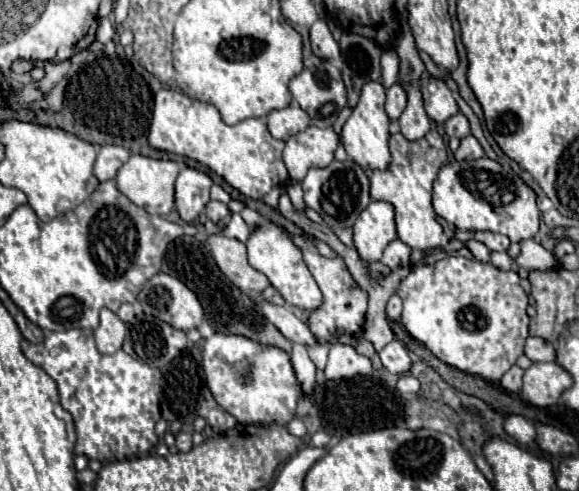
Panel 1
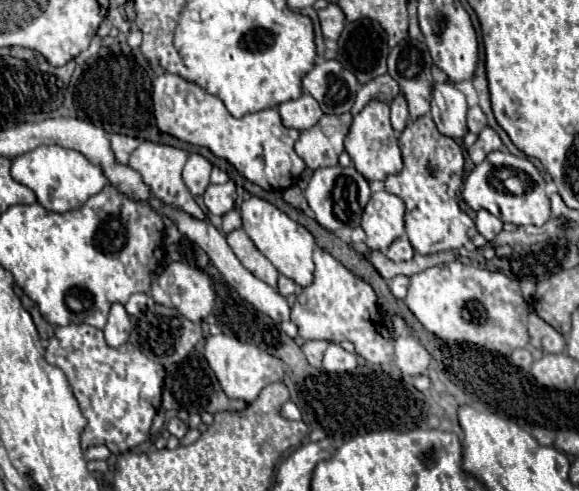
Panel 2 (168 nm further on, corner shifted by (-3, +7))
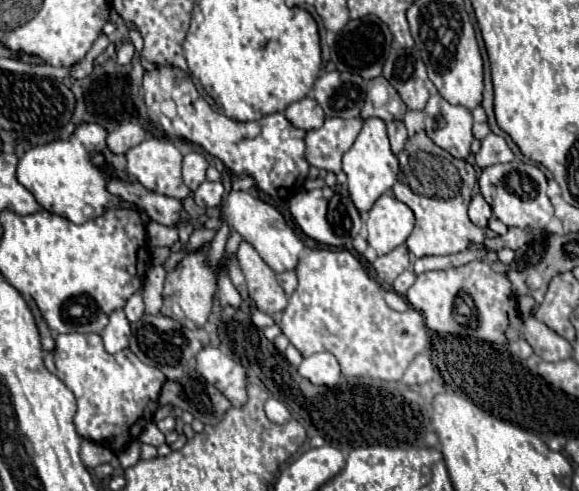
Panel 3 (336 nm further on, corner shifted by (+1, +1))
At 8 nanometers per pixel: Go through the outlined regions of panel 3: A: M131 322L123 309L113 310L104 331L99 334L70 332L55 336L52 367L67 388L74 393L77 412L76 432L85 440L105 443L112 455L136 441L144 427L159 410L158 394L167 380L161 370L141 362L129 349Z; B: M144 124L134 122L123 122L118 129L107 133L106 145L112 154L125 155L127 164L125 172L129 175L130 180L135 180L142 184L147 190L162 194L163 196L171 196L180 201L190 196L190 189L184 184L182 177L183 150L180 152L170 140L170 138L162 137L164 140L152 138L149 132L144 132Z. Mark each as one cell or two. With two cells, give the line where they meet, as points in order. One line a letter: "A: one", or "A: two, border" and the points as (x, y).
A: two, border (101, 335), (104, 348), (110, 353), (128, 348)
B: two, border (148, 134), (140, 143), (134, 145), (124, 154)

